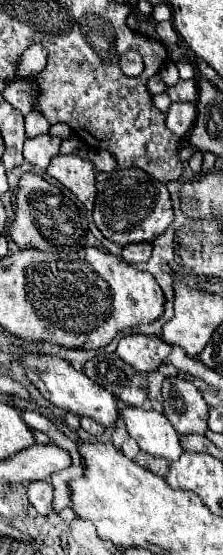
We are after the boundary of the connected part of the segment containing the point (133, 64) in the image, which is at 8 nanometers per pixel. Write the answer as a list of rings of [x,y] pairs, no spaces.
[[[128,50],[120,56],[120,68],[129,77],[138,77],[142,73],[142,56],[136,50]]]

